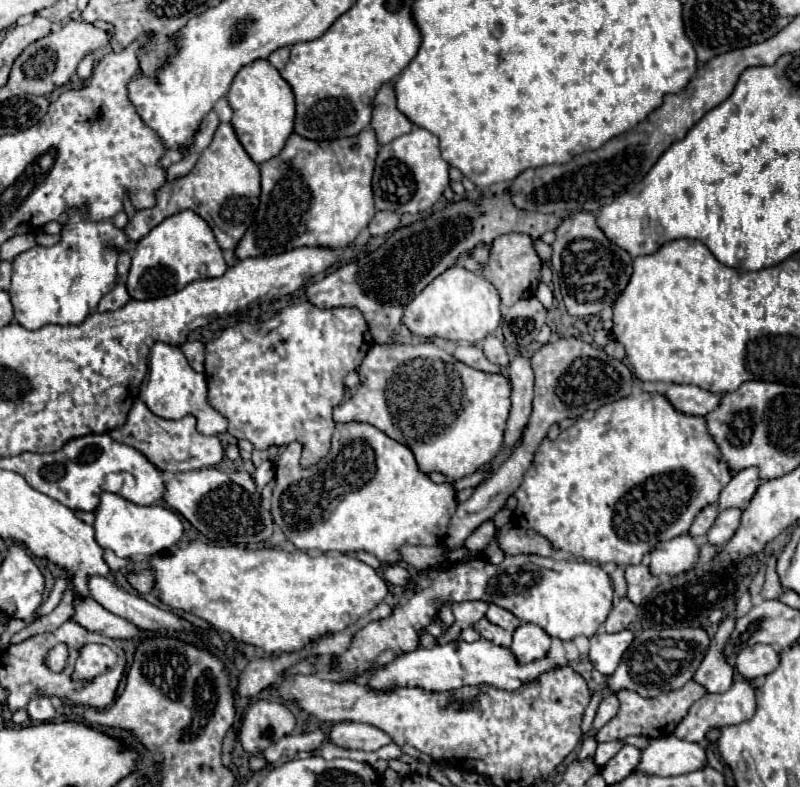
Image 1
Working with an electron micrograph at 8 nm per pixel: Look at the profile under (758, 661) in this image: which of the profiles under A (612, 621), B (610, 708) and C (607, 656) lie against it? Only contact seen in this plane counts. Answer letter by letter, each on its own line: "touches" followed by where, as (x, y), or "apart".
A: apart
B: apart
C: apart

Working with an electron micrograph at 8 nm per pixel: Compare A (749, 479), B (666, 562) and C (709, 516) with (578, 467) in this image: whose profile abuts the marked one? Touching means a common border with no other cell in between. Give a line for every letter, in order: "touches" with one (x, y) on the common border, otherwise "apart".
A: touches (723, 488)
B: touches (667, 540)
C: touches (699, 512)

